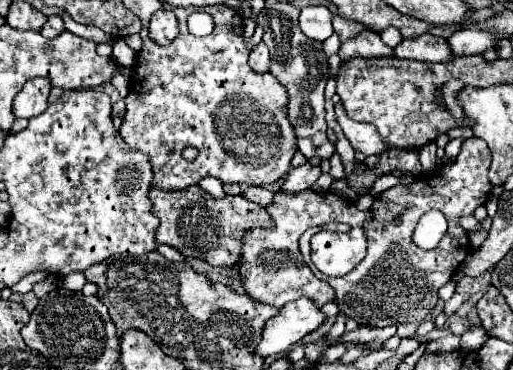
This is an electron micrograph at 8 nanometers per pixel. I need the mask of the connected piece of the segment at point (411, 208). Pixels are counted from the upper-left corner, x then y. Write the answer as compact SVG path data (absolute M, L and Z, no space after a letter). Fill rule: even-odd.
M468 138L464 140L456 160L442 164L436 174L416 176L414 182L406 186L392 186L374 200L372 218L364 224L368 236L368 254L352 272L340 278L326 278L310 260L310 238L322 230L348 232L351 227L345 223L332 222L306 230L300 238L304 262L316 278L334 288L340 310L358 324L384 328L402 322L422 322L438 302L438 288L452 280L452 274L460 268L470 252L468 232L462 230L460 218L472 216L478 206L488 202L492 192L488 170L490 148L486 148L484 140ZM430 210L444 212L448 220L448 232L436 248L422 250L412 242L412 234L418 220Z

